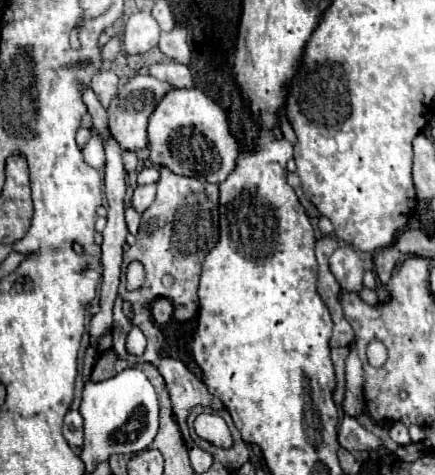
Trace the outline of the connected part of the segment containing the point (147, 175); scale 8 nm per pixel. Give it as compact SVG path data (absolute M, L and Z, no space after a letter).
M144 167L138 173L138 185L148 185L148 183L156 183L158 181L158 169L156 167Z

